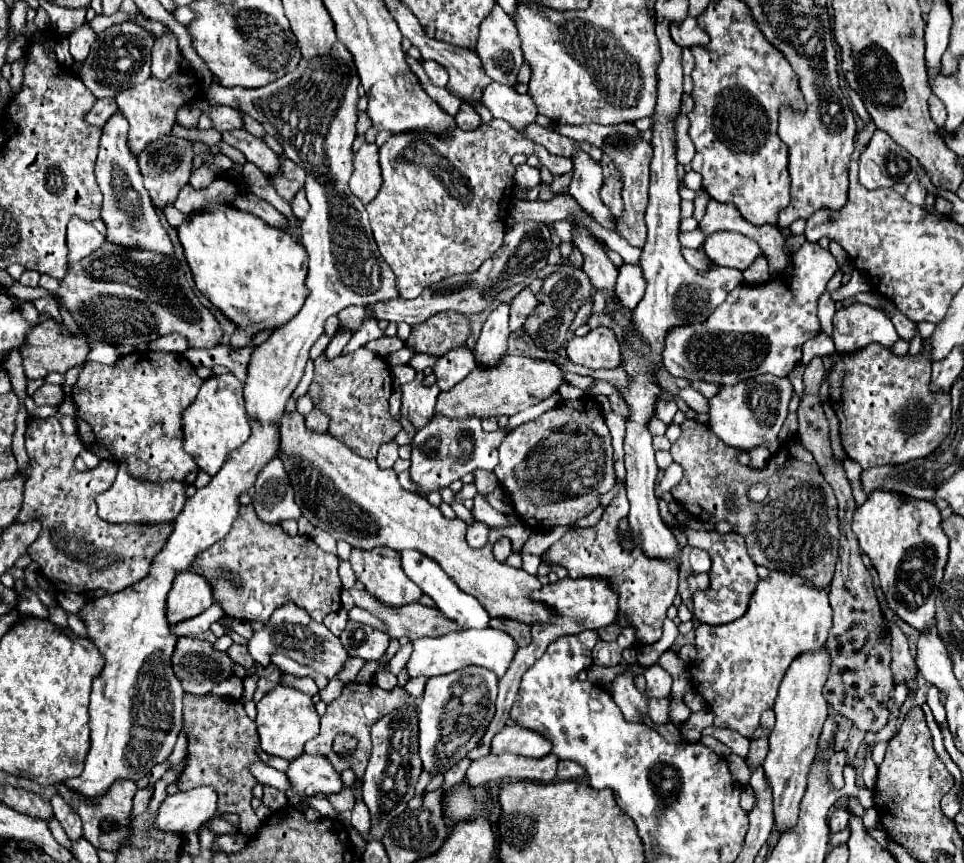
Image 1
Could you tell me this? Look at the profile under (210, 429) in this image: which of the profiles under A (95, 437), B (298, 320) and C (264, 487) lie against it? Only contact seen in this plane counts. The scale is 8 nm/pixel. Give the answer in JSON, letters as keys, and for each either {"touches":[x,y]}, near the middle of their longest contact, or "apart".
{"A":{"touches":[182,429]},"B":{"touches":[247,437]},"C":"apart"}

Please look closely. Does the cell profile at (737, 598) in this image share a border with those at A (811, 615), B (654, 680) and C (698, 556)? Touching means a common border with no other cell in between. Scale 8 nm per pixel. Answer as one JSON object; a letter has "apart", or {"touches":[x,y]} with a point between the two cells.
{"A":{"touches":[736,618]},"B":"apart","C":{"touches":[708,554]}}

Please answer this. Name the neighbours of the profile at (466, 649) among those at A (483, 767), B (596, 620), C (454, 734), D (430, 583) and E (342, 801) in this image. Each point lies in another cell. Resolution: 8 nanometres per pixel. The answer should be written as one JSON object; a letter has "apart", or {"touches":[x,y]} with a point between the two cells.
{"A":"apart","B":{"touches":[510,664]},"C":{"touches":[466,666]},"D":{"touches":[475,628]},"E":"apart"}

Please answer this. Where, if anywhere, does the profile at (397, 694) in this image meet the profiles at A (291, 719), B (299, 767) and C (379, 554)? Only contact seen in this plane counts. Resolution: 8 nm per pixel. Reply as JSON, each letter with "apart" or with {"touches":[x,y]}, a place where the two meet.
{"A":{"touches":[314,736]},"B":{"touches":[327,756]},"C":"apart"}

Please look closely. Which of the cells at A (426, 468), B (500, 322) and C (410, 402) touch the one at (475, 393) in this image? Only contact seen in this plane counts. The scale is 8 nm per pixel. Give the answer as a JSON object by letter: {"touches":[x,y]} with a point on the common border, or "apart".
{"A":{"touches":[459,417]},"B":{"touches":[495,363]},"C":{"touches":[435,403]}}

